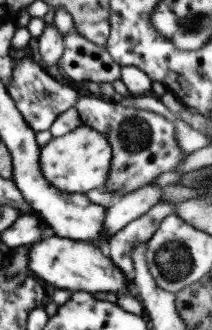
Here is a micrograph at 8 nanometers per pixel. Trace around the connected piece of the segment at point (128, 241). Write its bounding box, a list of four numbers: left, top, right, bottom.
[107,201,176,277]

